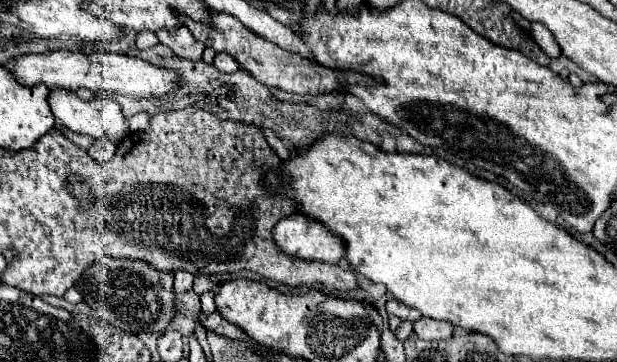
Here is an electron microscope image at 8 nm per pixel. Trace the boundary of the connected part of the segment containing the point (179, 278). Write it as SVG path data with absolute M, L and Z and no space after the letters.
M175 272L175 282L173 282L173 288L175 288L175 294L183 294L183 292L189 292L193 290L193 280L195 276L189 274L189 272Z

